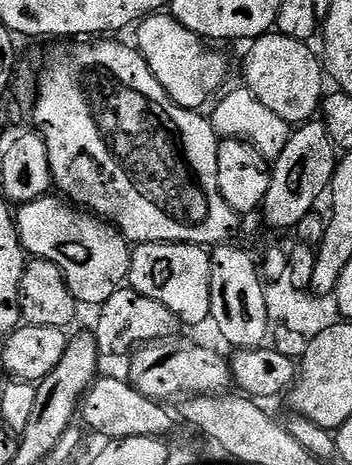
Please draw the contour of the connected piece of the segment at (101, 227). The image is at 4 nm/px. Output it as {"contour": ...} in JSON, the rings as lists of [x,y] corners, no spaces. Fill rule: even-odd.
{"contour":[[[45,196],[31,203],[21,205],[16,212],[18,235],[23,249],[33,257],[55,262],[65,274],[65,281],[72,290],[77,302],[102,305],[112,294],[127,281],[130,272],[131,247],[129,241],[109,221],[93,213],[72,207],[59,197]]]}

